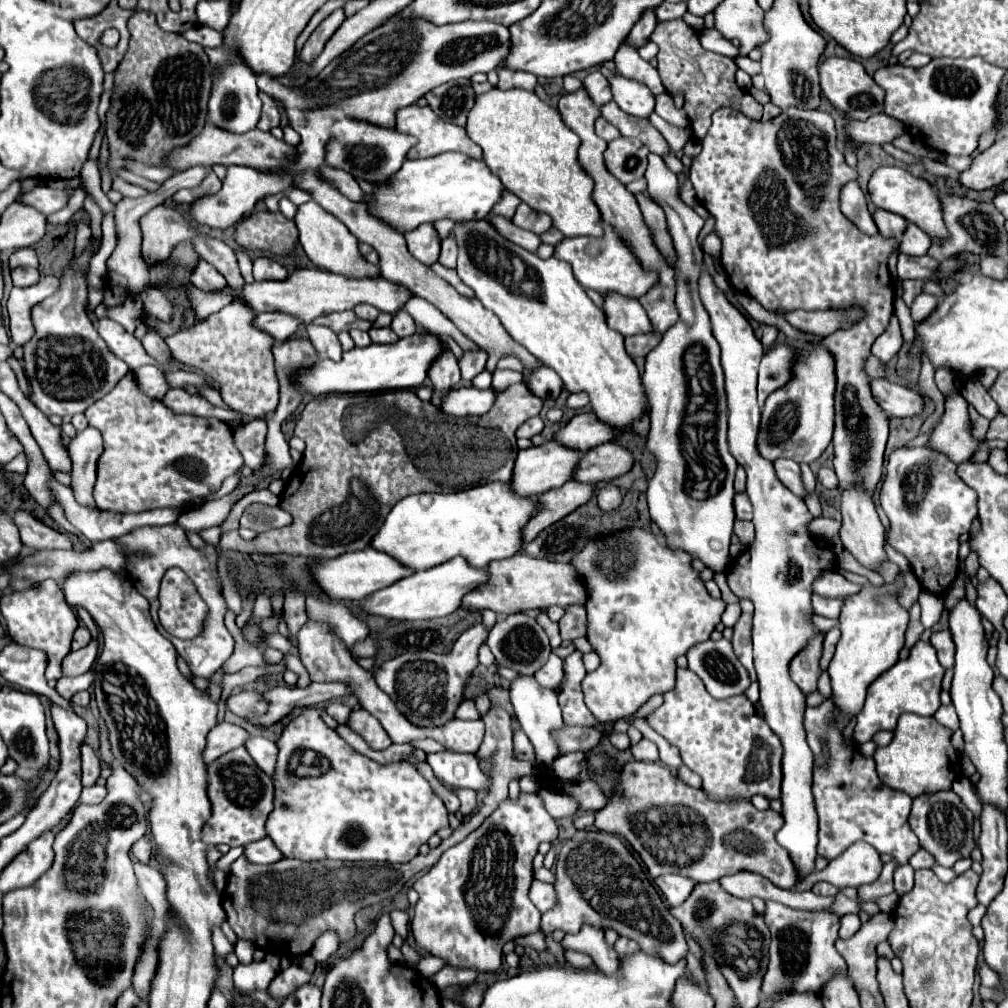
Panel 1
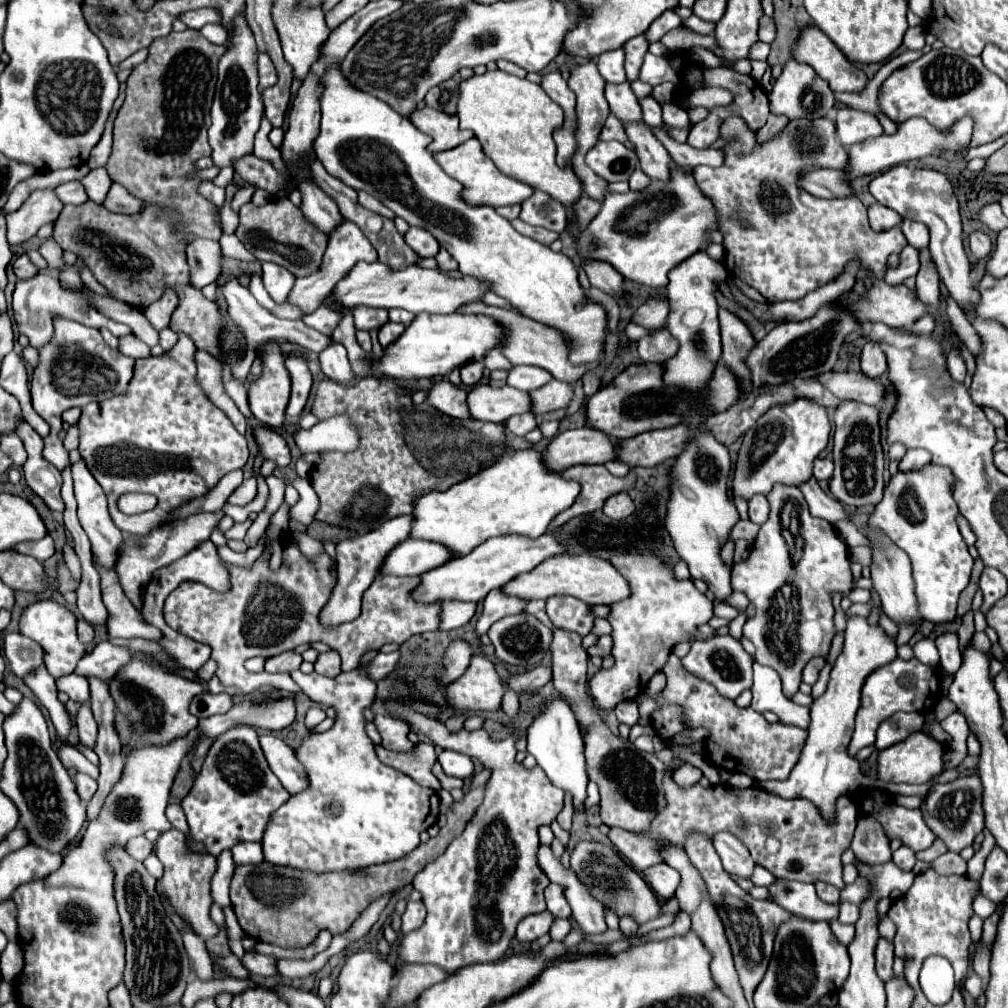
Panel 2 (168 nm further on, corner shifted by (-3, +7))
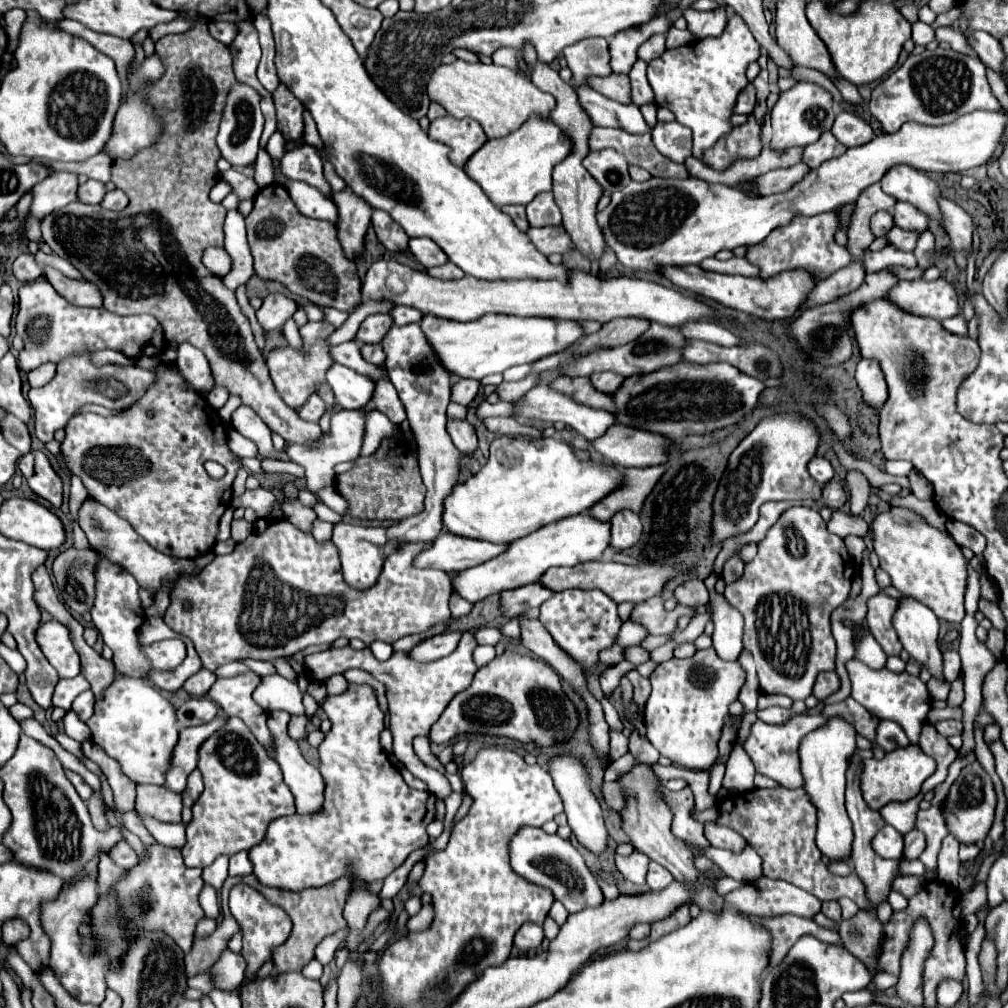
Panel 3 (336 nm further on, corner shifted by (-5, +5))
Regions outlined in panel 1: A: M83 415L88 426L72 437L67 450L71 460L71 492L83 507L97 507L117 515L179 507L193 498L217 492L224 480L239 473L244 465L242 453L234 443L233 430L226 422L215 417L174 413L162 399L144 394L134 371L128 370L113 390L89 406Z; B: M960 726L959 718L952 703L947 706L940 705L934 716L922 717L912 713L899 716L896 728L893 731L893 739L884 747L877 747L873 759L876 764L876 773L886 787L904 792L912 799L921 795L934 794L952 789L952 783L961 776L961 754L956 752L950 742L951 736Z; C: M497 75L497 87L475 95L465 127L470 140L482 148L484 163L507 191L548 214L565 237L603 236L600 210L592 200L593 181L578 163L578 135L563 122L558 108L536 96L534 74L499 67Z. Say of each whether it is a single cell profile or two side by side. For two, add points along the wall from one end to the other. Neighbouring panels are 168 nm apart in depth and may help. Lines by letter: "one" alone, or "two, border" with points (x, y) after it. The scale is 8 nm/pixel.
A: two, border (88, 426), (99, 433), (102, 441), (92, 491), (96, 506)
B: two, border (932, 717), (942, 725), (952, 733)
C: two, border (497, 87), (502, 89), (522, 88), (533, 91)

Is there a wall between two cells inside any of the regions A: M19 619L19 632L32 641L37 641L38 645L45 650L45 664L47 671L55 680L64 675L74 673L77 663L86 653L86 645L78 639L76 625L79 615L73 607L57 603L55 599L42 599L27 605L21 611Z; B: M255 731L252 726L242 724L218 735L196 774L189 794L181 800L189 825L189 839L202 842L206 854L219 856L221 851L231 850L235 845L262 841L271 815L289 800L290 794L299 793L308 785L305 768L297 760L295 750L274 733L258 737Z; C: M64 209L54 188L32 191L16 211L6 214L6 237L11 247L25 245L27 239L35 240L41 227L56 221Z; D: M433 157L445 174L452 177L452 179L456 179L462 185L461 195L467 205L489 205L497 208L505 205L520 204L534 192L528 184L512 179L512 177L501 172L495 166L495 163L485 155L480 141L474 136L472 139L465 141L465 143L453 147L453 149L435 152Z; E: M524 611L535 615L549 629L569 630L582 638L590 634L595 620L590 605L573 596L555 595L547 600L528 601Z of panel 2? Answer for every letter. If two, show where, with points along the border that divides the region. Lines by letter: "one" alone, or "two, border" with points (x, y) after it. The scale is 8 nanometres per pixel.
A: one
B: two, border (258, 737), (260, 749), (270, 770), (289, 794)
C: one
D: one
E: two, border (546, 600), (545, 611), (547, 618), (557, 627)

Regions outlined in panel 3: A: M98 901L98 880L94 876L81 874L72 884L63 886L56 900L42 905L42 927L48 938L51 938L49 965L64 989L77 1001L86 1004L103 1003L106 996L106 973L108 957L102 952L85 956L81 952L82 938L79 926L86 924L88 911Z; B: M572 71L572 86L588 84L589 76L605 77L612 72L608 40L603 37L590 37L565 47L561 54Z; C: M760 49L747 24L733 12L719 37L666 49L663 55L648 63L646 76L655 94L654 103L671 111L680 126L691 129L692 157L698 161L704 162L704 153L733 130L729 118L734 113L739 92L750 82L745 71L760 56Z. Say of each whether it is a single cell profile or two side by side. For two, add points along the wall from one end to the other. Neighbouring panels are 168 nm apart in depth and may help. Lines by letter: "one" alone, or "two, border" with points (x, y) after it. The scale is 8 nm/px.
A: one
B: one
C: one

